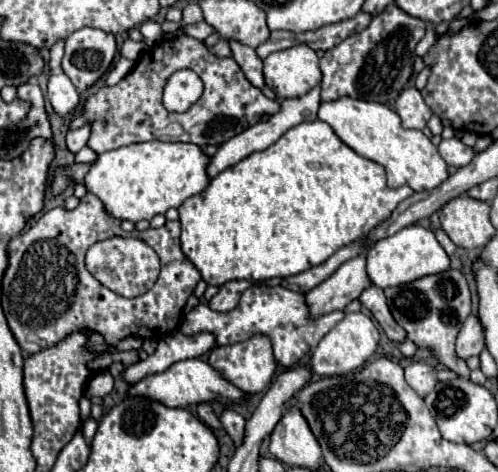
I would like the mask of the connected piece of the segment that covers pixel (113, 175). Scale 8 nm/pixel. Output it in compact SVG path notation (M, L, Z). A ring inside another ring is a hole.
M162 141L132 143L98 155L84 177L84 185L88 193L94 193L102 201L110 217L120 221L128 219L132 223L140 219L150 221L158 213L164 215L170 207L178 209L188 197L206 189L208 161L198 145Z

